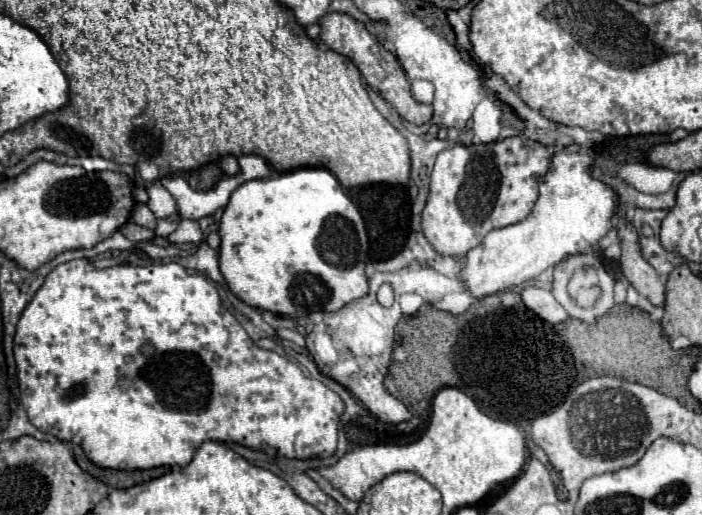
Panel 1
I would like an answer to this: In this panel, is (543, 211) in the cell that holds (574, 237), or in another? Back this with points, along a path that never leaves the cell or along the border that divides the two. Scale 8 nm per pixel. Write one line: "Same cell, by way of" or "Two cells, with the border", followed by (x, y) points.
Same cell, by way of (559, 225)

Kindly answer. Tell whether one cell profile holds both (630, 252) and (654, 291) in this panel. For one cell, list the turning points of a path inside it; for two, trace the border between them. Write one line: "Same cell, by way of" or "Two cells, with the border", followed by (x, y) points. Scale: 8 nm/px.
Same cell, by way of (639, 273)

